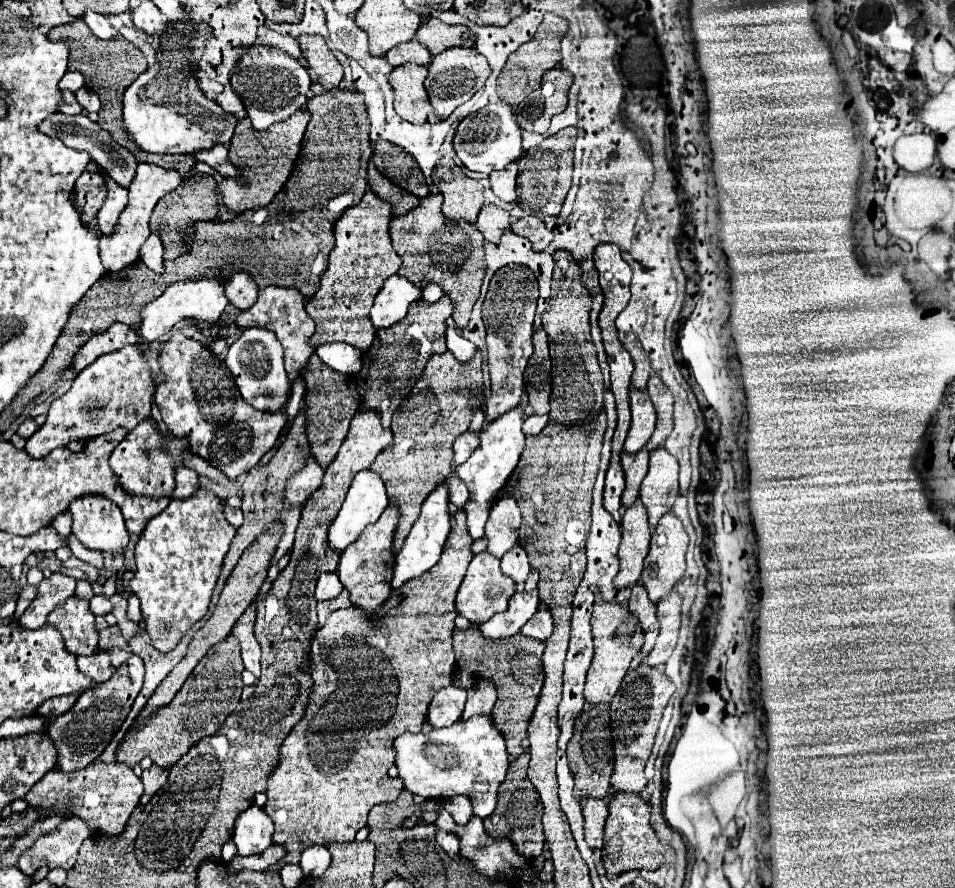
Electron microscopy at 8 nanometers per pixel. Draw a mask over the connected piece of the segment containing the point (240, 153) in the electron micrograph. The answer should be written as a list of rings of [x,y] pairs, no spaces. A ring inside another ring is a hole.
[[[305,111],[295,113],[295,117],[289,117],[289,121],[281,121],[273,125],[273,129],[265,129],[265,131],[253,129],[247,117],[241,119],[229,143],[229,161],[239,169],[241,175],[223,177],[217,183],[217,205],[225,207],[231,213],[243,213],[247,209],[259,209],[269,205],[271,199],[287,181],[295,165],[307,123],[309,123],[309,113]]]

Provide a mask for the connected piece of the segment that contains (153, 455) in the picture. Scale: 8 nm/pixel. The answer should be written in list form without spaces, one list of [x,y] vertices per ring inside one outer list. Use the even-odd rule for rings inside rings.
[[[151,417],[143,419],[109,455],[109,467],[125,493],[135,497],[171,497],[175,491],[175,471],[183,467],[187,437],[171,437],[161,431]]]

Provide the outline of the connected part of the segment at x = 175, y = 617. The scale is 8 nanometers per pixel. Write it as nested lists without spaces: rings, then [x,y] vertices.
[[[197,491],[193,497],[189,497],[185,501],[171,499],[169,507],[155,517],[159,517],[159,523],[149,521],[135,547],[137,571],[131,579],[131,591],[141,599],[143,621],[153,639],[153,645],[161,653],[165,653],[165,651],[171,651],[177,645],[177,641],[181,639],[181,635],[195,621],[199,621],[205,615],[209,601],[211,601],[215,581],[221,573],[223,557],[227,555],[231,539],[235,537],[237,529],[225,519],[223,503],[211,491]]]

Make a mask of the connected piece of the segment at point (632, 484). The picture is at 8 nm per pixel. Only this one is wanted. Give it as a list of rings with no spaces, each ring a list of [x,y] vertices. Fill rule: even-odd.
[[[643,447],[635,455],[623,453],[621,455],[621,467],[625,473],[625,491],[621,495],[621,505],[631,507],[637,501],[639,485],[647,473],[647,467],[649,467],[649,451]]]

